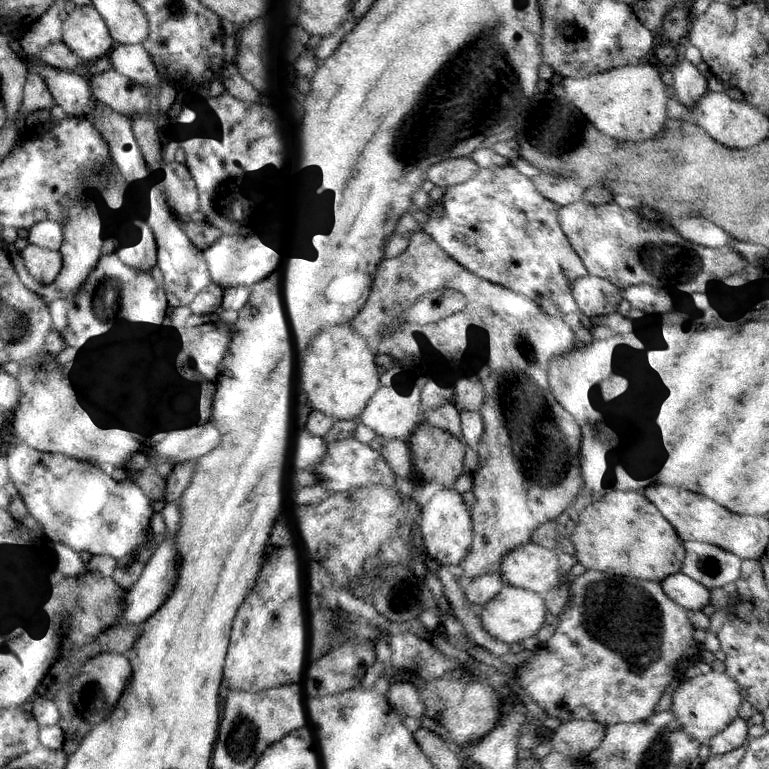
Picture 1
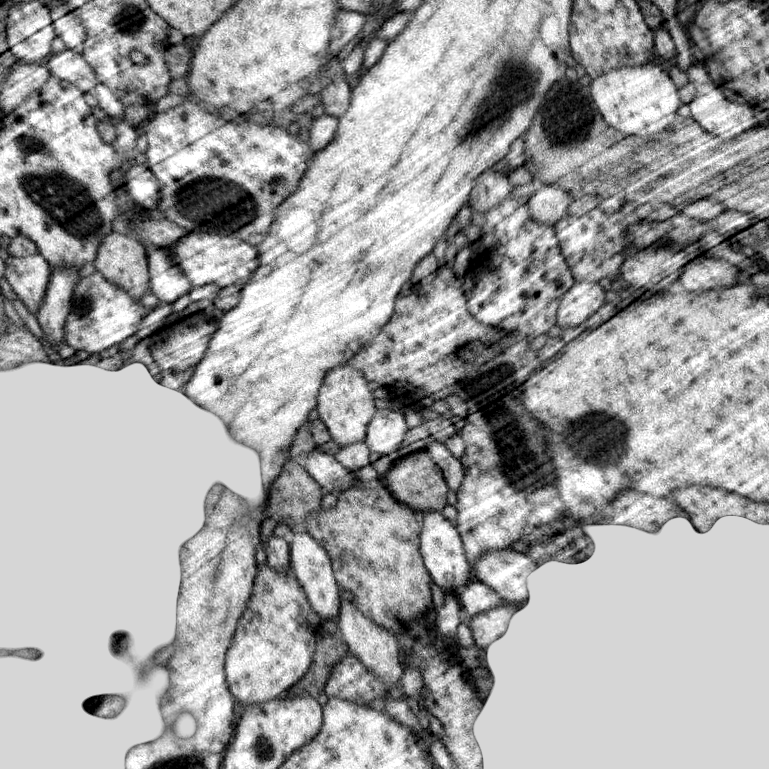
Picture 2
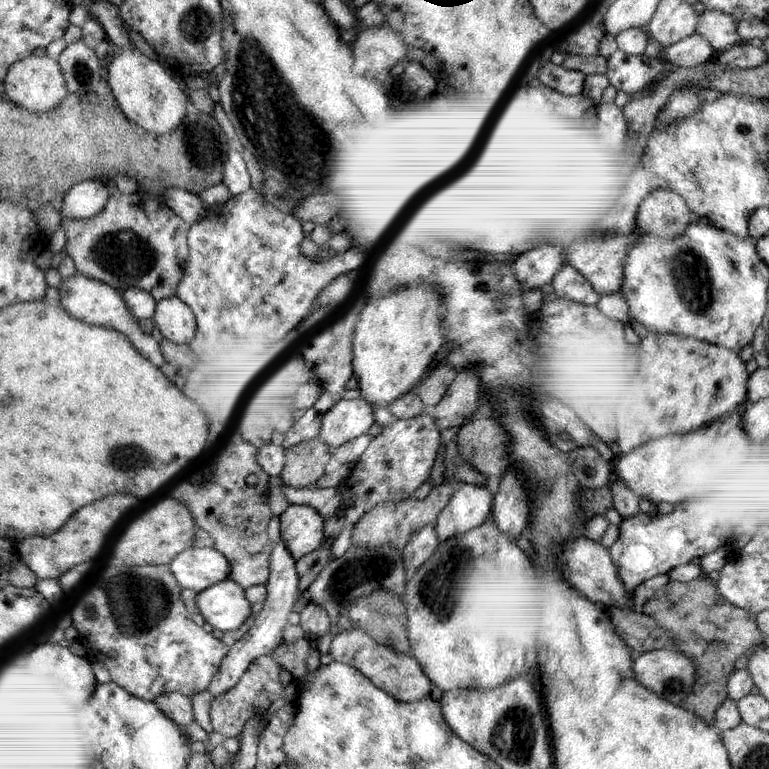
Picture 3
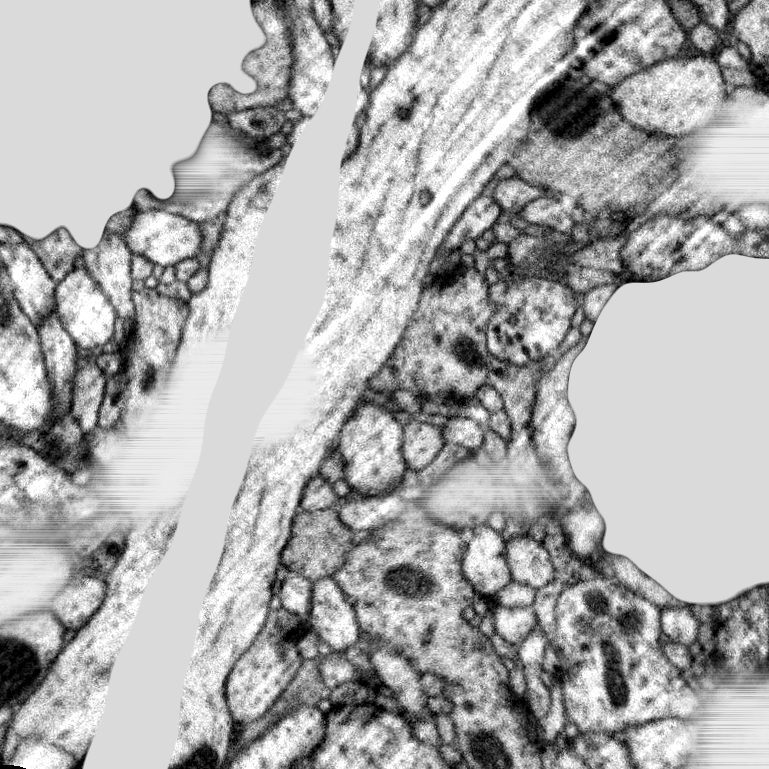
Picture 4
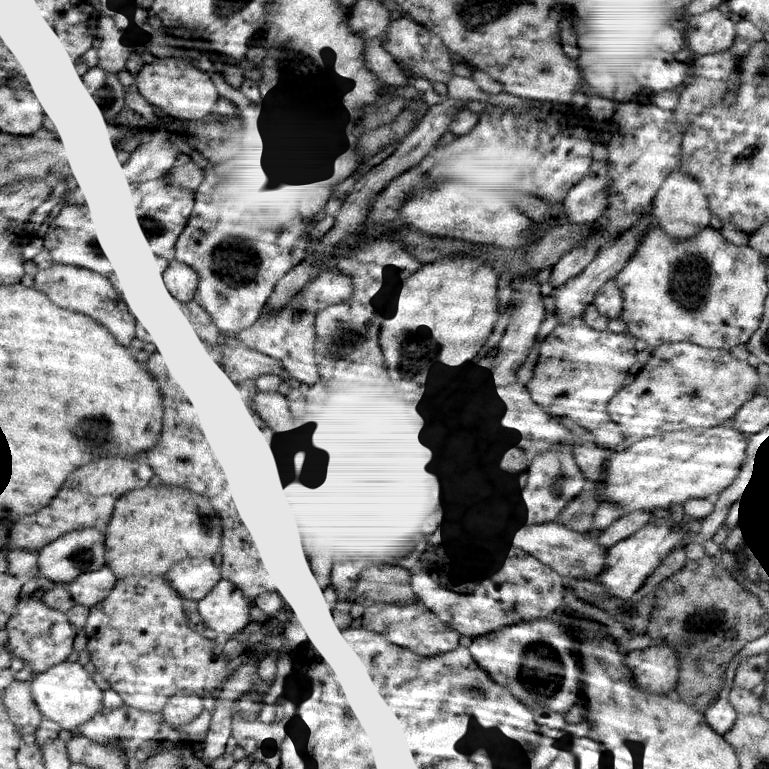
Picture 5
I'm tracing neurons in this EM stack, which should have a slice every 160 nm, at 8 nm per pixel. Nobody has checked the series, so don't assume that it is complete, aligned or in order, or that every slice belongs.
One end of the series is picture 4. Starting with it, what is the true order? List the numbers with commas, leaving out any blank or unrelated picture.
4, 2, 1, 3, 5

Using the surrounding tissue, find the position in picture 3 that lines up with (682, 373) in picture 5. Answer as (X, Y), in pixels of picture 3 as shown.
(675, 373)

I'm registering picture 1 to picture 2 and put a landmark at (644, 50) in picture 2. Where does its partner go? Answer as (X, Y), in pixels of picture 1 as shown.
(638, 53)

